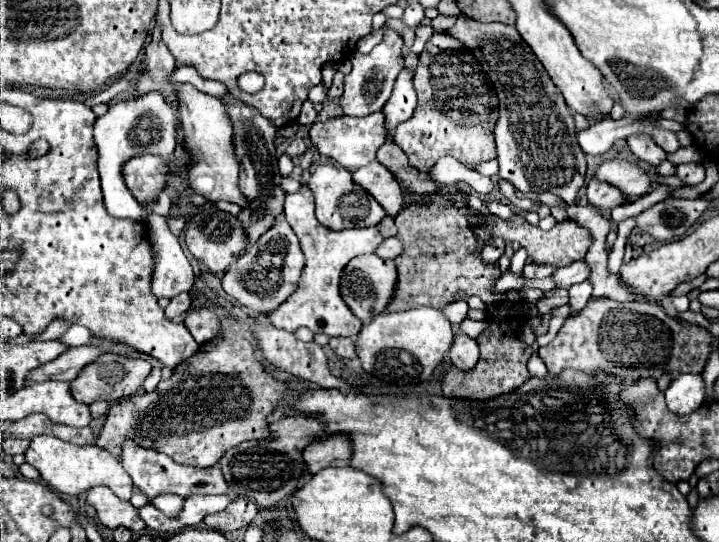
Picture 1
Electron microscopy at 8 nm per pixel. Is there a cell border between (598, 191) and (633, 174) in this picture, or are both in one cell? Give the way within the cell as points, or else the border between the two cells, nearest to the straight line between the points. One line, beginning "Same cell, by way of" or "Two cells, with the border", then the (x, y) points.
Two cells, with the border (595, 177), (604, 182), (612, 183), (616, 188), (625, 191), (628, 195), (627, 200)

